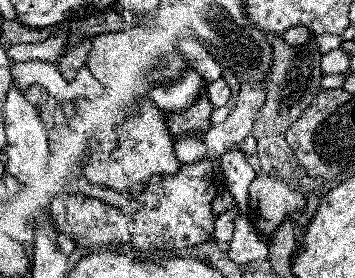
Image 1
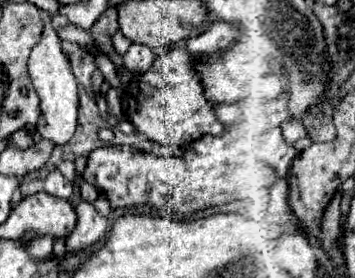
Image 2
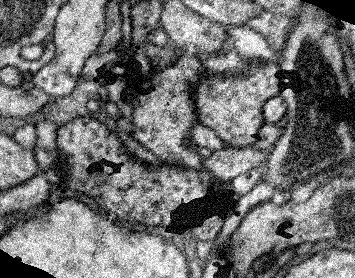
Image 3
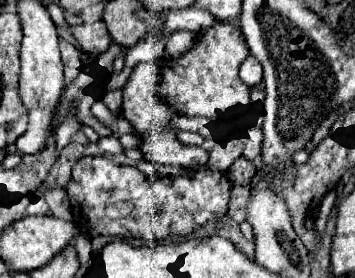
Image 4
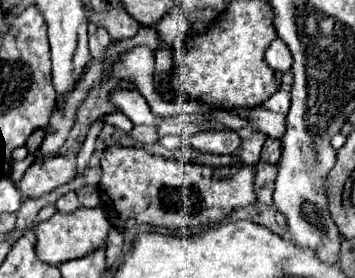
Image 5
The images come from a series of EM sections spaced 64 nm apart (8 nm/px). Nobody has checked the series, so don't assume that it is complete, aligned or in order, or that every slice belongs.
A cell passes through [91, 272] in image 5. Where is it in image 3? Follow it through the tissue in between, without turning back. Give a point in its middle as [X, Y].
[33, 191]

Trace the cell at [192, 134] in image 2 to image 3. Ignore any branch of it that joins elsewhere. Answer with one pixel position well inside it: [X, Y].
[163, 115]

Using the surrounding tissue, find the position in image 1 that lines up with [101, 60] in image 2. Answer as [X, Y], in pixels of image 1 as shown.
[70, 96]

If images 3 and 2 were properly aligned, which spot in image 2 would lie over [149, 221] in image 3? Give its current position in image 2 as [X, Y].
[205, 207]

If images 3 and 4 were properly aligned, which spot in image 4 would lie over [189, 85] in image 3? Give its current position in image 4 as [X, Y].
[164, 85]

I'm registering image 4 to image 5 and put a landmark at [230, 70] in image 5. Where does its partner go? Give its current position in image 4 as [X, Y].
[202, 87]

